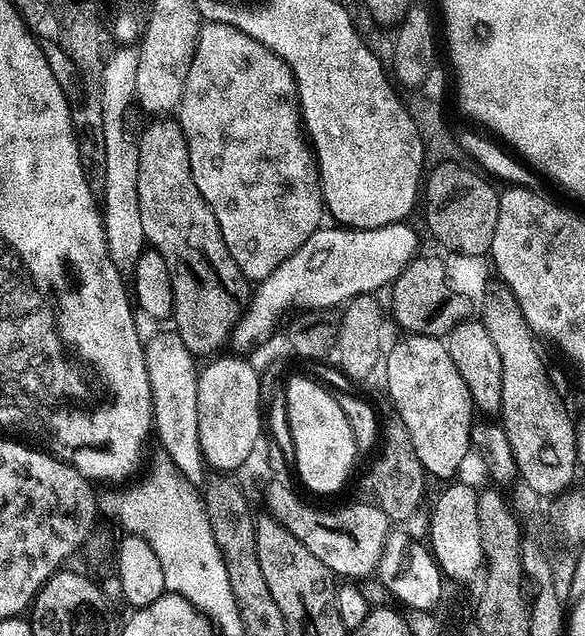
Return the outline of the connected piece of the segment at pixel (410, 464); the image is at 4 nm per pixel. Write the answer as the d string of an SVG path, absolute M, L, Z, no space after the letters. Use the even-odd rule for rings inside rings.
M401 417L390 418L388 422L388 439L382 442L378 460L370 467L360 482L361 499L369 506L382 510L389 521L404 524L419 508L424 496L424 484L428 476L422 468L421 461L414 449L414 442L410 438Z

